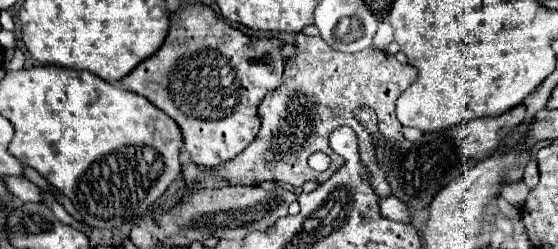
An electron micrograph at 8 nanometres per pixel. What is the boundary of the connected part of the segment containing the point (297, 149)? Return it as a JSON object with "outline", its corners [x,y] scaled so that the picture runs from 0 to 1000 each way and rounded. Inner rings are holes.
{"outline":[[[541,129],[530,145],[530,193],[534,217],[520,233],[509,273],[505,345],[484,369],[466,418],[470,514],[462,554],[430,627],[391,667],[387,707],[405,715],[416,739],[444,747],[459,747],[470,723],[502,723],[523,747],[541,747],[548,723],[584,731],[616,659],[616,635],[591,594],[588,546],[609,506],[627,506],[645,562],[645,635],[659,667],[667,723],[677,731],[667,739],[667,755],[681,787],[699,787],[703,755],[695,747],[688,683],[681,683],[681,659],[670,627],[670,554],[645,490],[606,482],[606,442],[609,458],[631,474],[634,434],[659,426],[677,466],[681,538],[699,570],[720,570],[724,546],[720,498],[710,474],[710,402],[720,378],[720,361],[728,361],[746,321],[749,281],[735,257],[717,257],[706,225],[692,217],[688,201],[659,193],[649,209],[620,217],[588,185],[573,145],[545,145]],[[573,602],[595,635],[591,675],[581,691],[559,683],[548,651],[556,618]]]}

